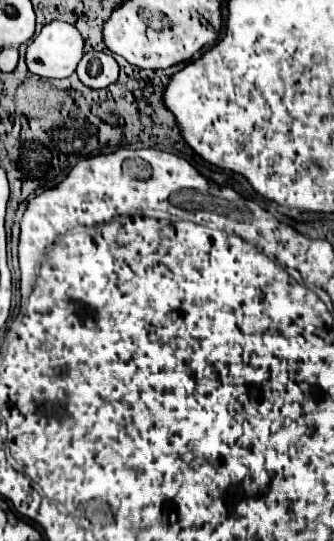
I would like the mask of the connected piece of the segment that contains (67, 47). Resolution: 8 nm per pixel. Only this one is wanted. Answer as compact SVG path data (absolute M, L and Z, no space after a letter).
M51 21L33 37L25 59L31 73L45 79L63 79L77 69L83 49L85 39L75 25Z

